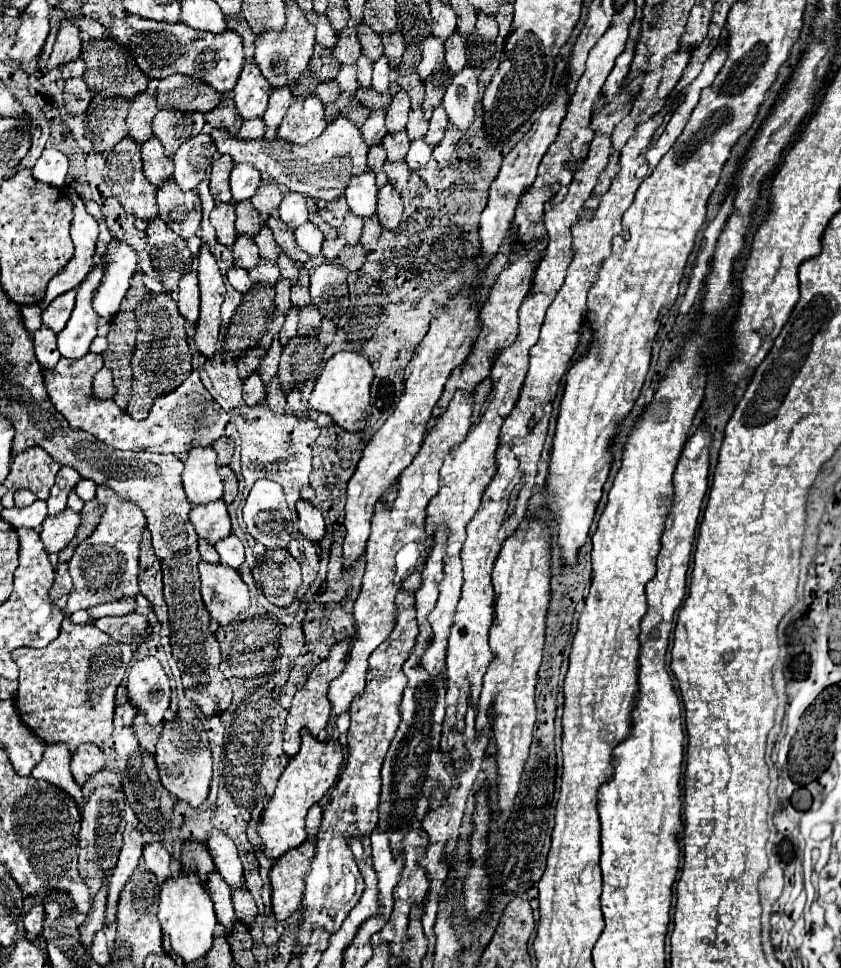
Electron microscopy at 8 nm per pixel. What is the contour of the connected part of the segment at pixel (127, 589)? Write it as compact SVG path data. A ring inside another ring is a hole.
M97 487L97 501L105 505L101 521L93 535L85 539L75 555L69 559L69 573L73 577L73 589L67 599L67 615L73 615L79 609L89 609L111 599L121 599L125 595L137 595L137 571L139 571L139 543L141 533L147 527L147 519L141 509L133 503L121 501L109 487Z

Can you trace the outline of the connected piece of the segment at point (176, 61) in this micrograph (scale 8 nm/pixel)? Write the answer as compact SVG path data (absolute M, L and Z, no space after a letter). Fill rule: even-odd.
M127 15L123 19L113 19L107 37L125 47L141 71L149 79L165 79L169 75L181 73L189 77L203 79L213 91L225 95L235 87L235 81L245 65L243 59L243 43L235 31L223 31L219 35L195 31L183 23L157 23L149 19L141 19L135 15Z

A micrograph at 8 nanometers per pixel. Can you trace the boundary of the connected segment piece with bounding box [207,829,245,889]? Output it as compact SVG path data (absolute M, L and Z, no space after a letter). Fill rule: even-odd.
M213 829L207 841L207 849L215 861L217 871L225 879L225 883L231 889L241 889L245 885L245 877L243 877L243 865L239 861L235 843L221 831Z

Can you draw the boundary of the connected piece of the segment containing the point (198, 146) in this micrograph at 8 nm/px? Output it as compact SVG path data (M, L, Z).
M207 129L177 149L177 153L173 155L173 181L181 191L197 189L197 185L205 179L205 171L213 163L215 153L217 151Z

